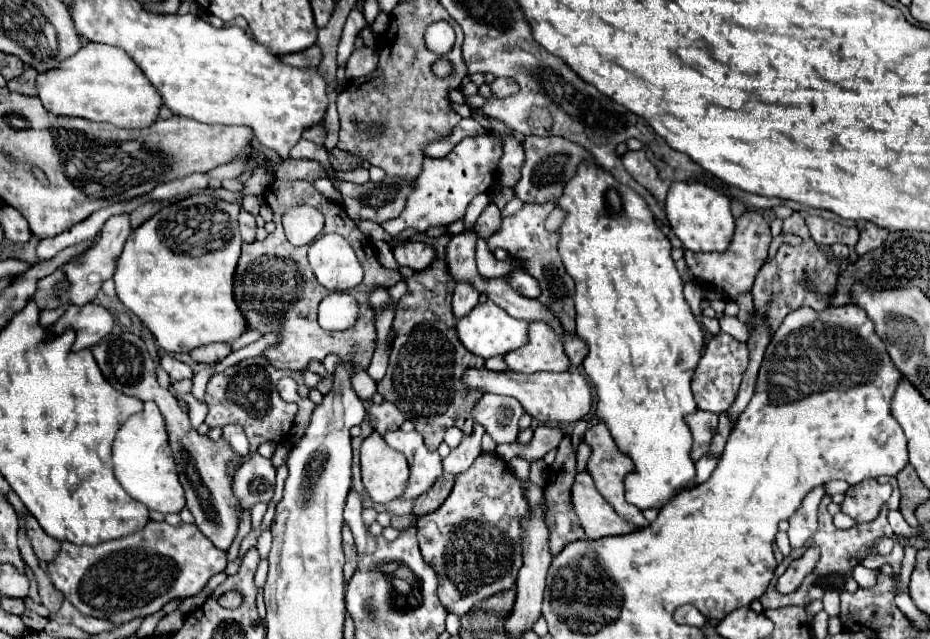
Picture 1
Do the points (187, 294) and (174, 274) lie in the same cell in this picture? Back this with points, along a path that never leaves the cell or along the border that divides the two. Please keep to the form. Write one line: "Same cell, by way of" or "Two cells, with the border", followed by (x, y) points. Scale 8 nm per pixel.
Same cell, by way of (186, 282)

